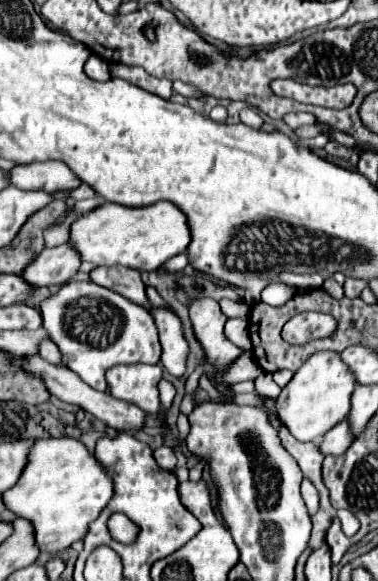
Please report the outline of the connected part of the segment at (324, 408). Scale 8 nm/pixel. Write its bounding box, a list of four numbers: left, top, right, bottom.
[275,351,355,441]

